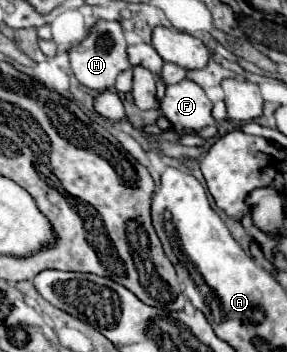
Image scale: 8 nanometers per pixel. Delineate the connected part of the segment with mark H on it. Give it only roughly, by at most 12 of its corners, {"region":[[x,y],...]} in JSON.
{"region":[[97,21],[69,51],[73,75],[113,89],[131,67],[119,21]]}

